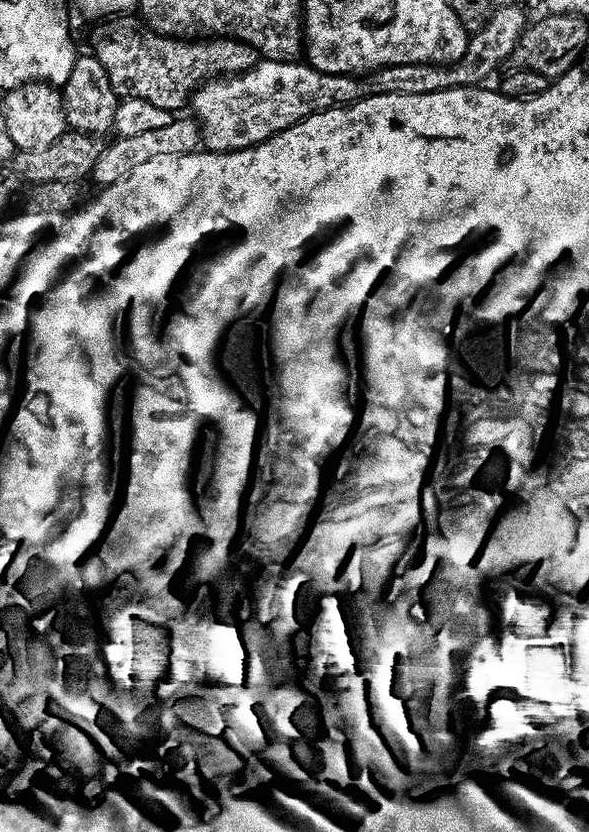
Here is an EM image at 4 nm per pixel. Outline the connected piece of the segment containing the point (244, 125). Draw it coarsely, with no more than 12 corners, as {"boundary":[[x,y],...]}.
{"boundary":[[497,7],[453,64],[328,74],[265,60],[200,85],[210,152],[253,148],[315,112],[378,94],[480,86],[524,33]]}

